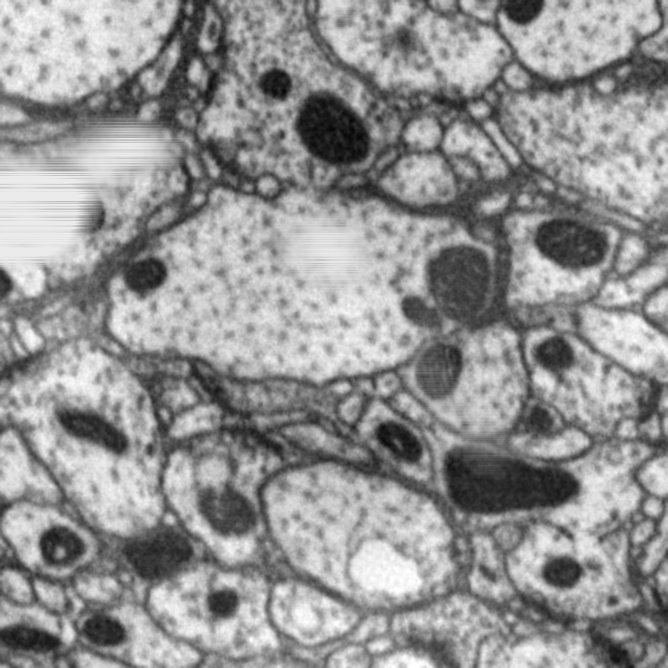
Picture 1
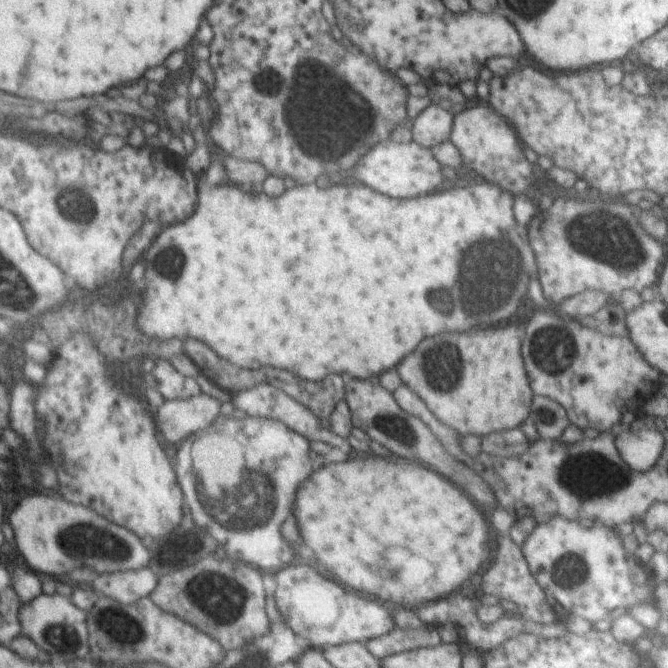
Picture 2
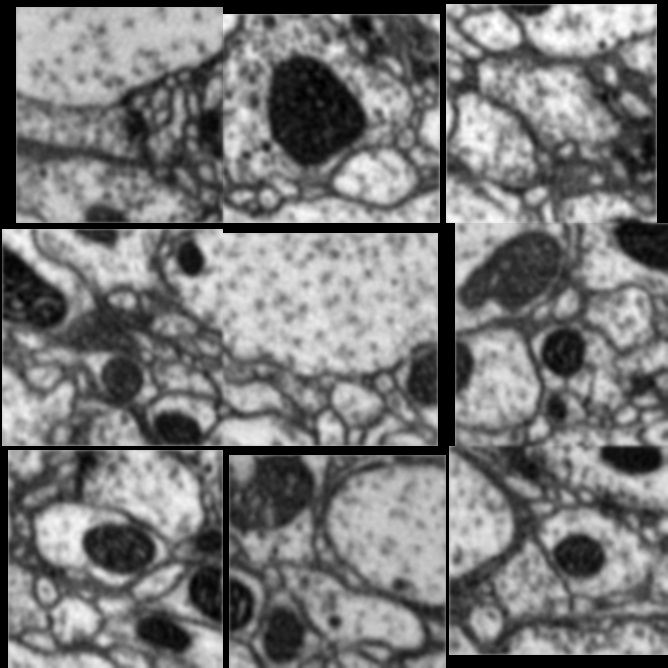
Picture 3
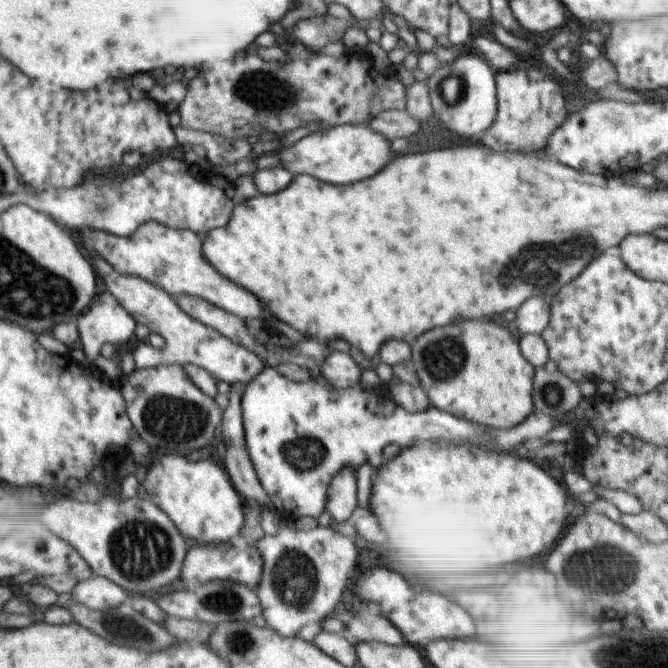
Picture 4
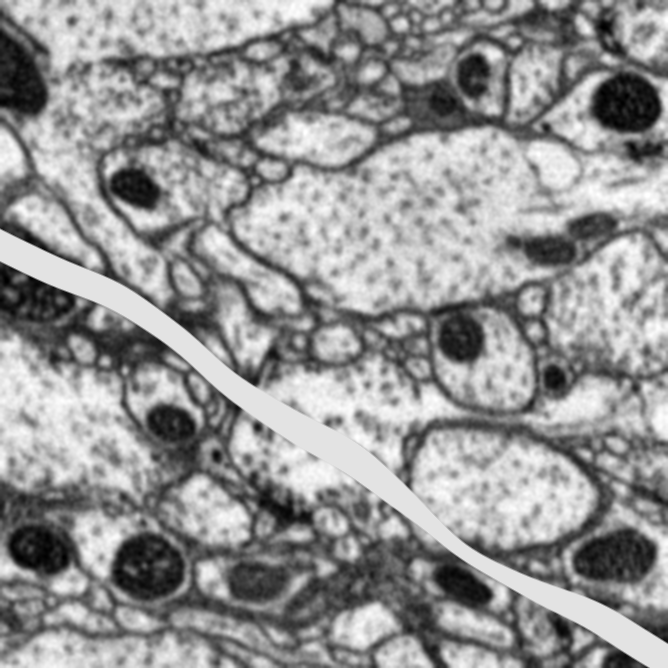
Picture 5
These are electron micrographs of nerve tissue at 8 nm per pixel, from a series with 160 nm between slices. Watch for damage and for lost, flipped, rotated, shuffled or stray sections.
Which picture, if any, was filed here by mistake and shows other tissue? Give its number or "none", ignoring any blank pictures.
none

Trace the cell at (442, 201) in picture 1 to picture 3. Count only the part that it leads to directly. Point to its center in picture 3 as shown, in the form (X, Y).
(383, 177)

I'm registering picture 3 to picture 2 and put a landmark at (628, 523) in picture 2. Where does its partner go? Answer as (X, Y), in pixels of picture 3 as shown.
(631, 510)

